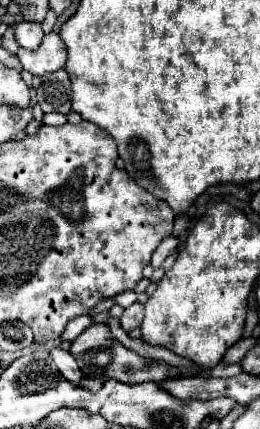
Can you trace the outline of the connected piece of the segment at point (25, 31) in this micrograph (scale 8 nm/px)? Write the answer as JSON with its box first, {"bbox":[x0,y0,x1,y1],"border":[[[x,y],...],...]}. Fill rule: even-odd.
{"bbox":[16,21,44,49],"border":[[[20,21],[16,25],[16,41],[20,47],[24,49],[38,49],[40,43],[42,43],[42,37],[44,37],[44,31],[42,31],[42,25],[40,23],[30,23],[30,21]]]}

